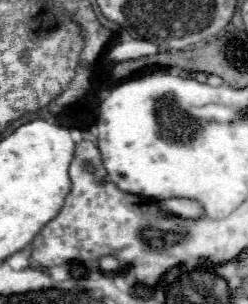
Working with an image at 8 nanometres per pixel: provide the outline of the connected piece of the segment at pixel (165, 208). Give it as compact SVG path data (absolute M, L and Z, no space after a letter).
M169 198L169 200L155 200L161 206L163 214L173 214L179 218L199 218L201 206L199 202L185 200L185 198Z

